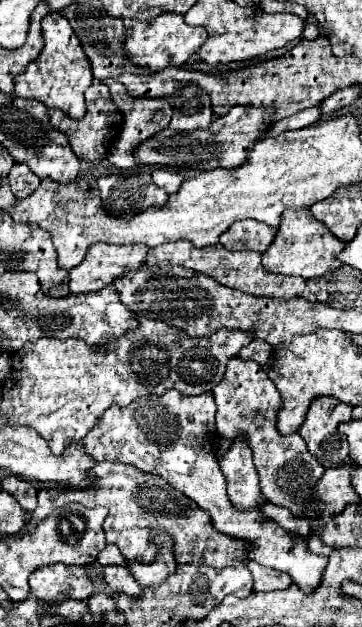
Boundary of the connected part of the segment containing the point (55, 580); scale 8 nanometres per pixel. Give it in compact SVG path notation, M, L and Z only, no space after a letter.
M49 564L37 568L29 576L31 592L47 602L55 604L59 600L87 600L93 594L93 584L83 566Z

